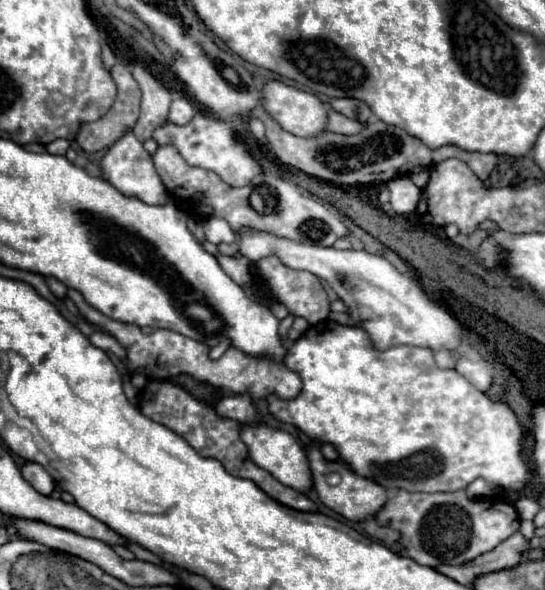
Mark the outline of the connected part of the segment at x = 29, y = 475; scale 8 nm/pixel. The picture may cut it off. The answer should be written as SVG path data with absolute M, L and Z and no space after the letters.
M27 462L27 464L21 468L21 474L23 474L23 478L25 478L37 492L41 492L41 494L45 494L45 496L49 496L49 494L53 492L53 488L55 488L53 478L51 478L51 476L43 470L43 466L39 466L39 464Z

